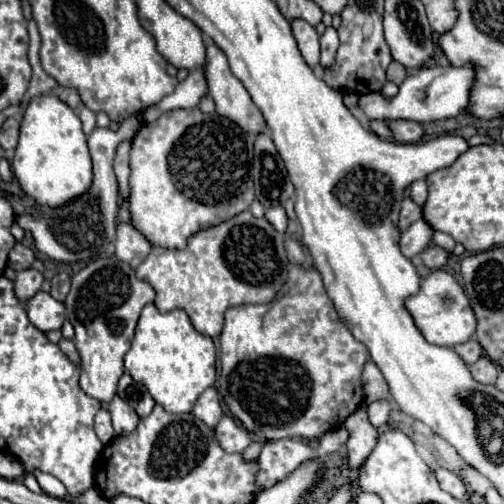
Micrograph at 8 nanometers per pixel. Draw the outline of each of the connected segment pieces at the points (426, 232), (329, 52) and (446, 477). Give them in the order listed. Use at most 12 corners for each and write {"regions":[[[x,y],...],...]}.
{"regions":[[[424,219],[414,221],[400,237],[406,257],[422,253],[434,229]],[[328,27],[320,37],[320,65],[334,65],[338,33]],[[434,465],[436,479],[444,491],[462,501],[466,485],[454,471]]]}

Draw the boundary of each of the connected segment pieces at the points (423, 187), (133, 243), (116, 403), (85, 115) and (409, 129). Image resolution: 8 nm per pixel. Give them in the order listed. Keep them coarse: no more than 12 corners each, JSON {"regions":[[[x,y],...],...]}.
{"regions":[[[426,181],[410,185],[410,197],[416,205],[424,205],[428,197]],[[116,223],[116,259],[138,267],[152,245],[130,223]],[[120,397],[108,411],[118,437],[132,433],[140,421],[136,411]],[[88,107],[80,109],[84,133],[90,135],[96,127],[96,115]],[[406,119],[386,121],[392,137],[400,143],[422,139],[422,125]]]}

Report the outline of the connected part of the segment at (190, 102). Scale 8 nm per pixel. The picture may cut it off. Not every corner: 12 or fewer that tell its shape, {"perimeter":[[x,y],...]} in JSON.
{"perimeter":[[192,69],[156,105],[142,113],[156,121],[166,111],[196,107],[206,95],[204,69]]}

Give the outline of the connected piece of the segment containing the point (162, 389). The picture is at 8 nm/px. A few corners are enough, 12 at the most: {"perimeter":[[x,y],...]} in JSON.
{"perimeter":[[142,309],[126,371],[168,413],[214,385],[186,311]]}

